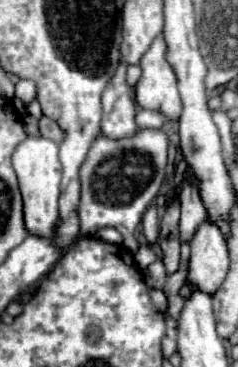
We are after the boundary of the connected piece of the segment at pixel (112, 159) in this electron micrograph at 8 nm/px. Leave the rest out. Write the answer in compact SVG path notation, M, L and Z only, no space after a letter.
M137 129L135 135L123 139L107 139L105 135L99 135L95 143L91 143L87 159L79 169L81 199L77 215L81 237L91 237L103 227L115 227L125 237L125 247L130 253L139 249L135 229L165 179L167 143L167 135L159 129Z

